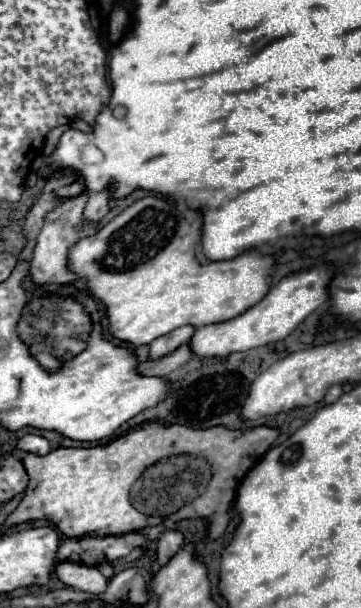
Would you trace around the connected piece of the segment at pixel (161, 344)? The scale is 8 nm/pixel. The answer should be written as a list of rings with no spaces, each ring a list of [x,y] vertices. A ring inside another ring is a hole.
[[[181,326],[177,330],[173,330],[171,334],[165,334],[165,336],[159,336],[155,342],[151,342],[151,358],[157,360],[169,352],[173,352],[175,348],[179,348],[181,344],[189,342],[191,336],[193,336],[195,328],[193,326]]]

